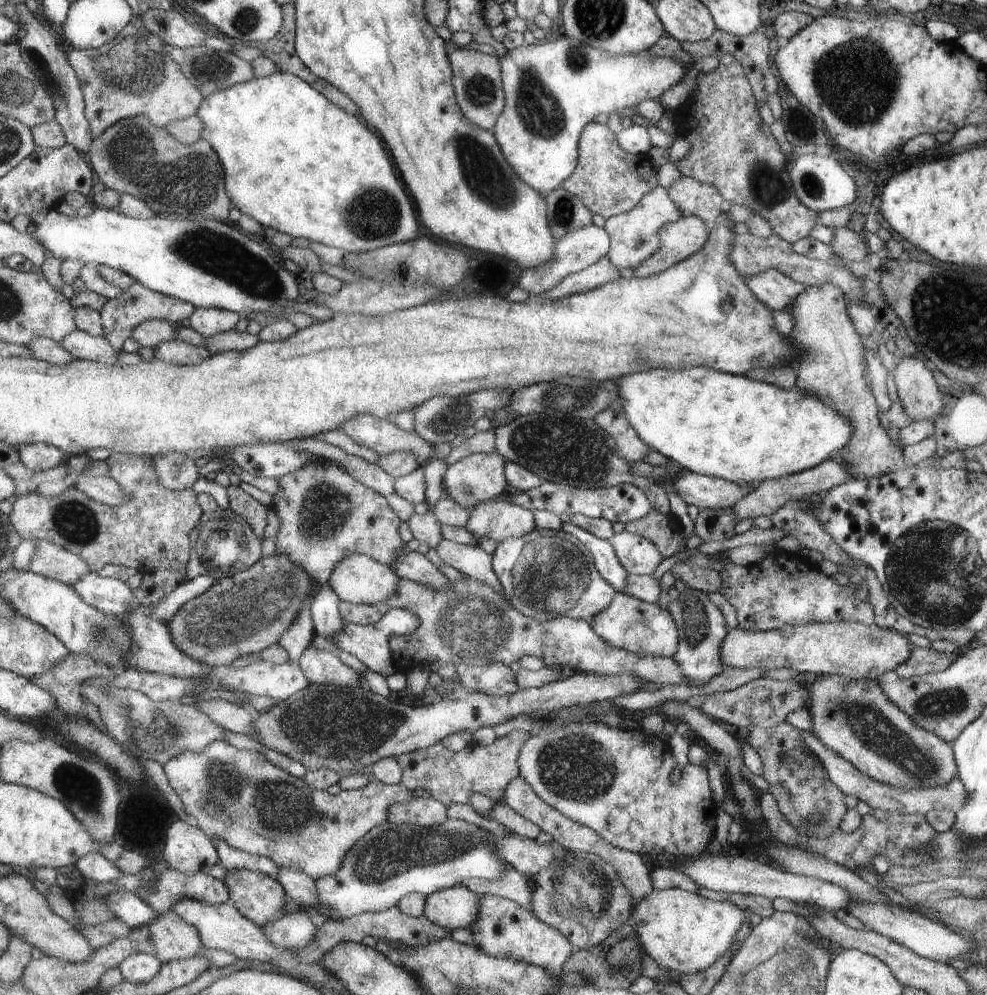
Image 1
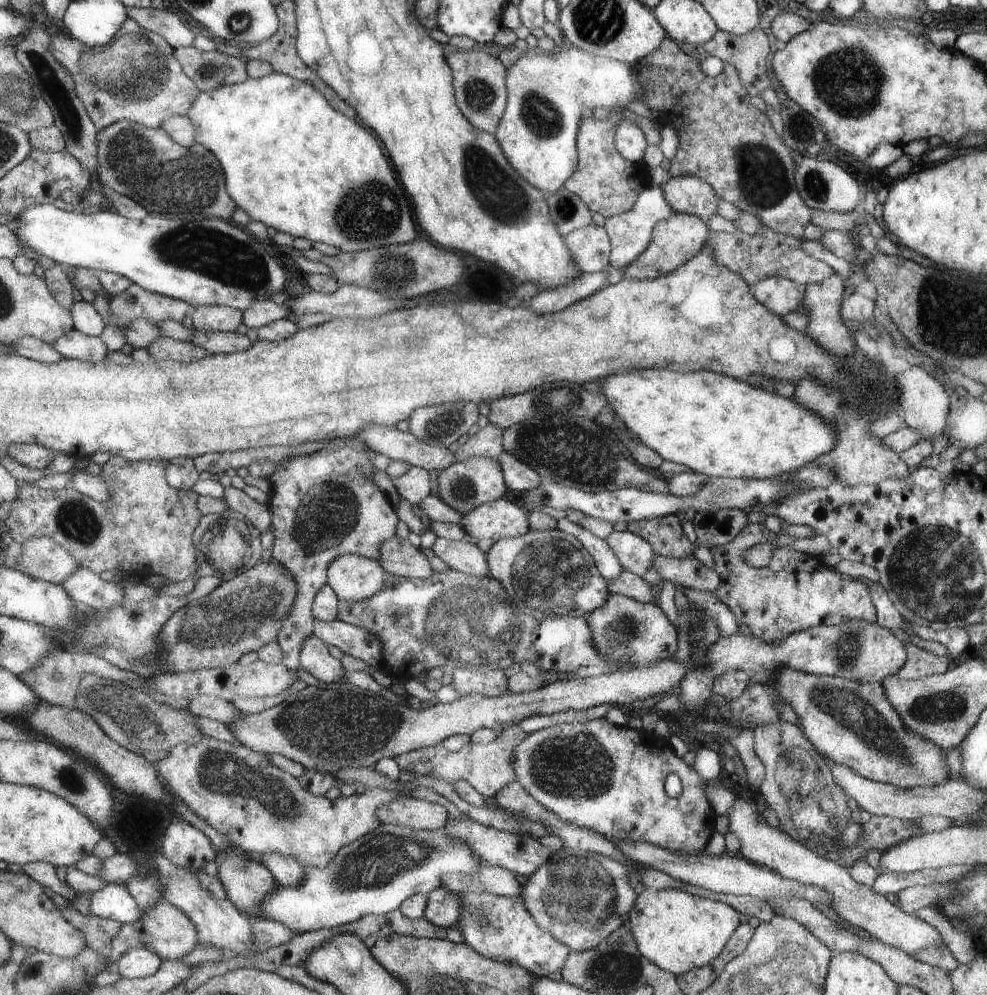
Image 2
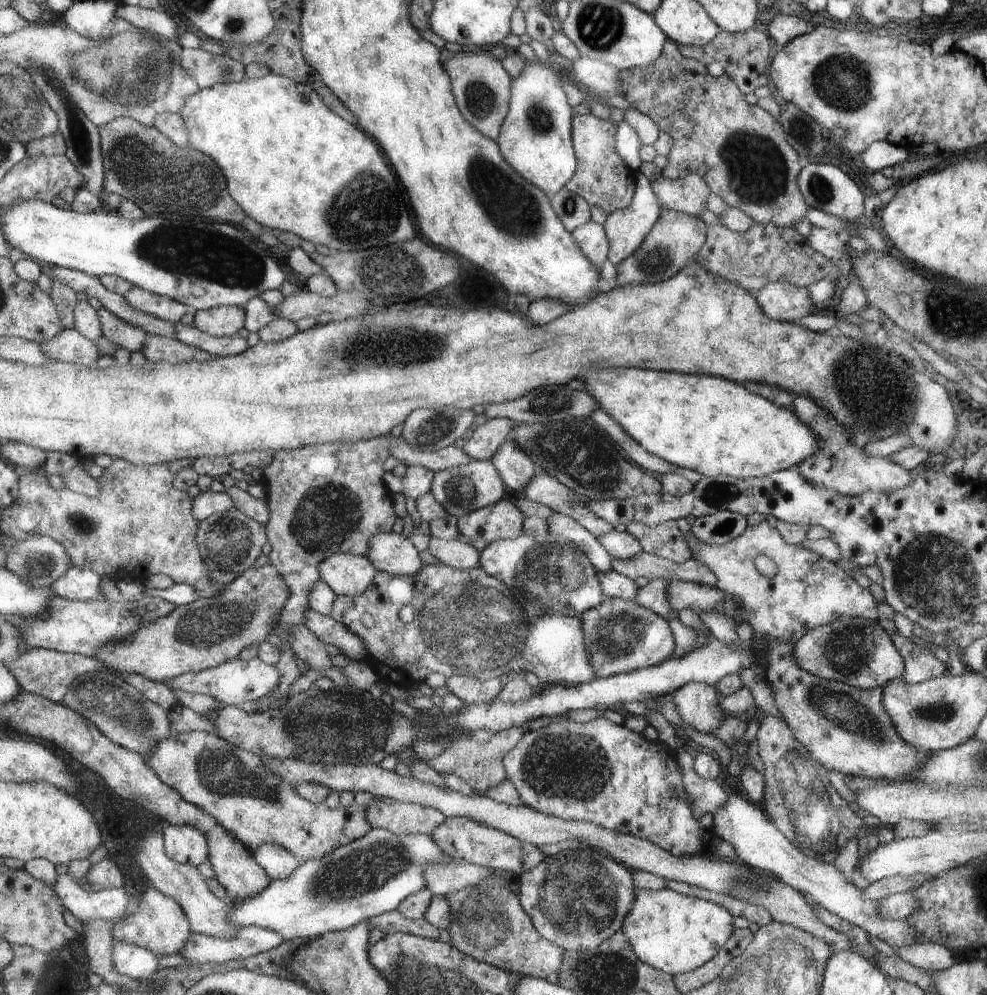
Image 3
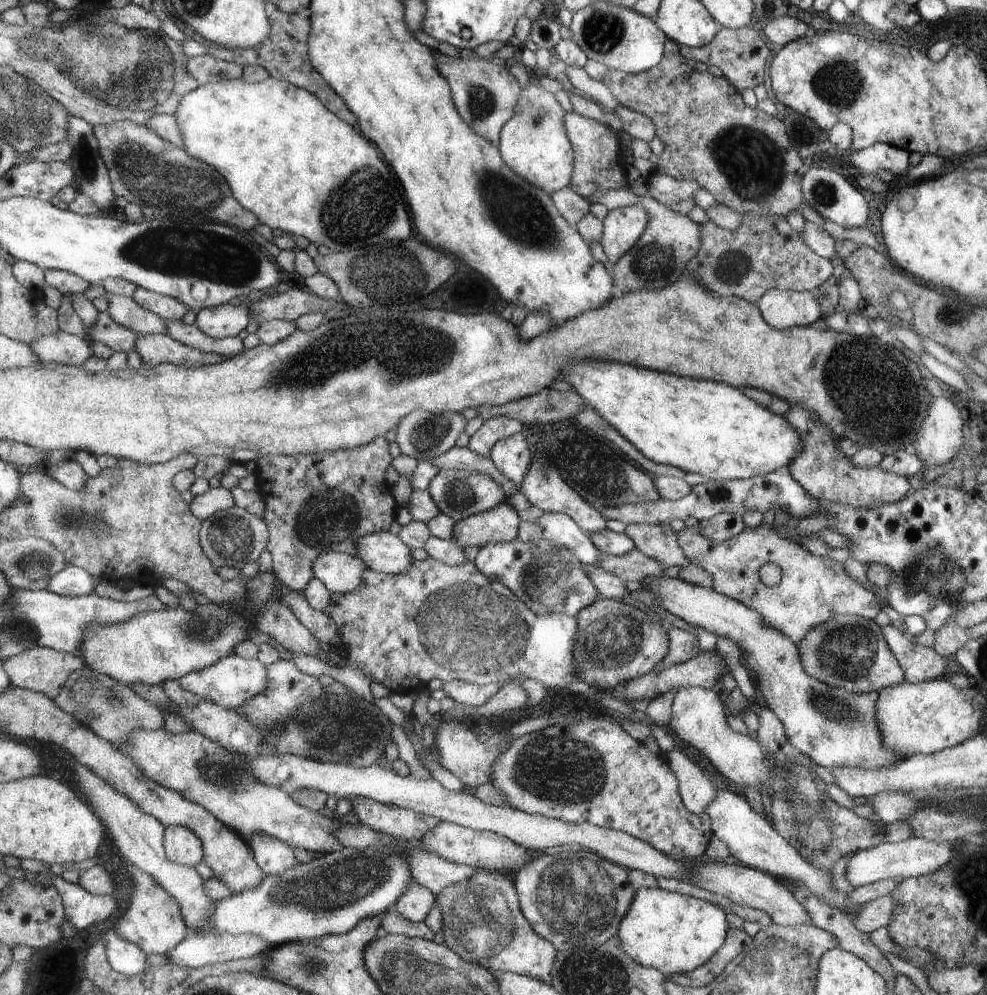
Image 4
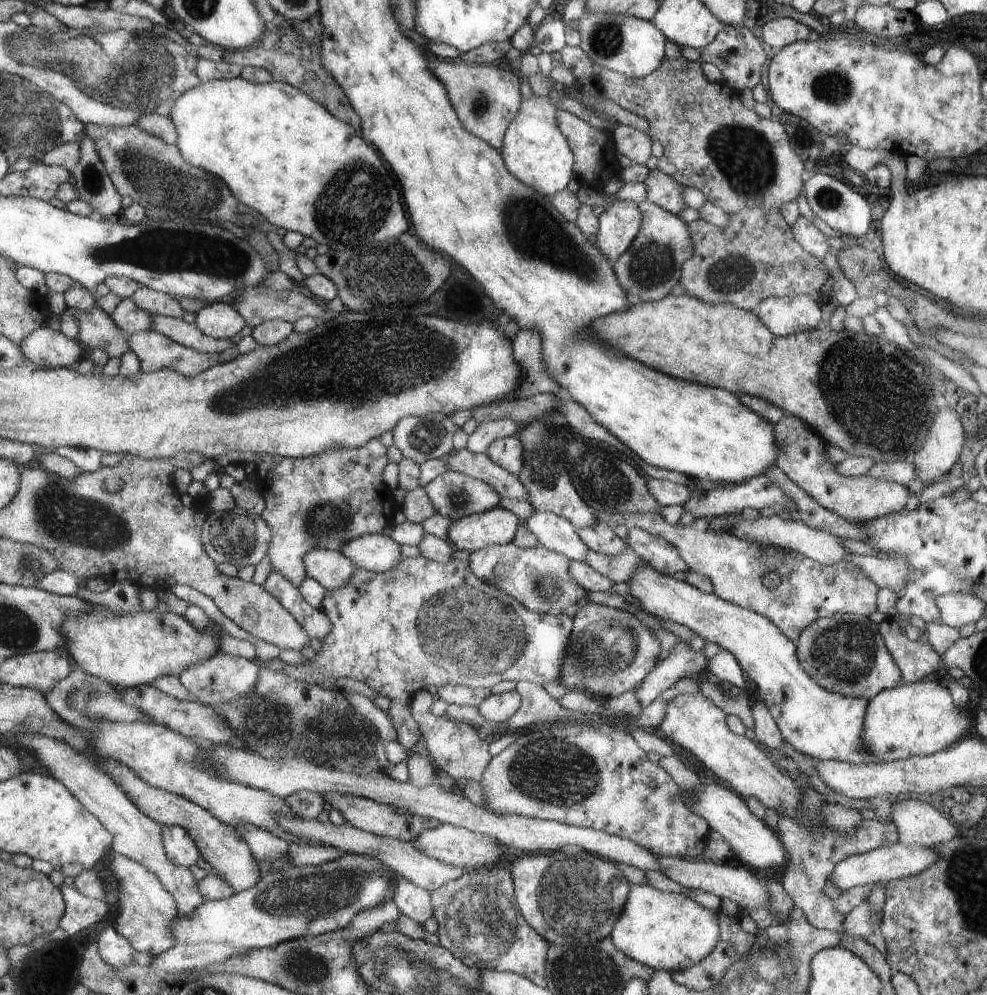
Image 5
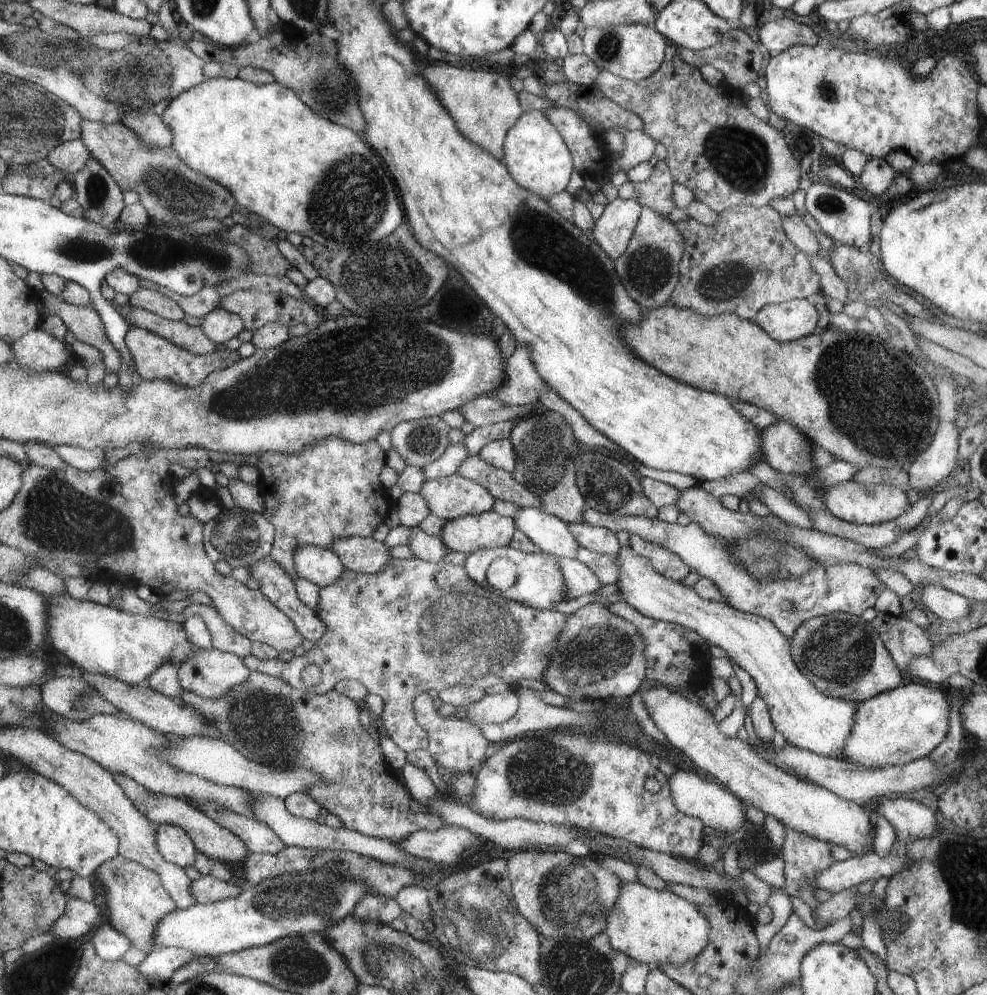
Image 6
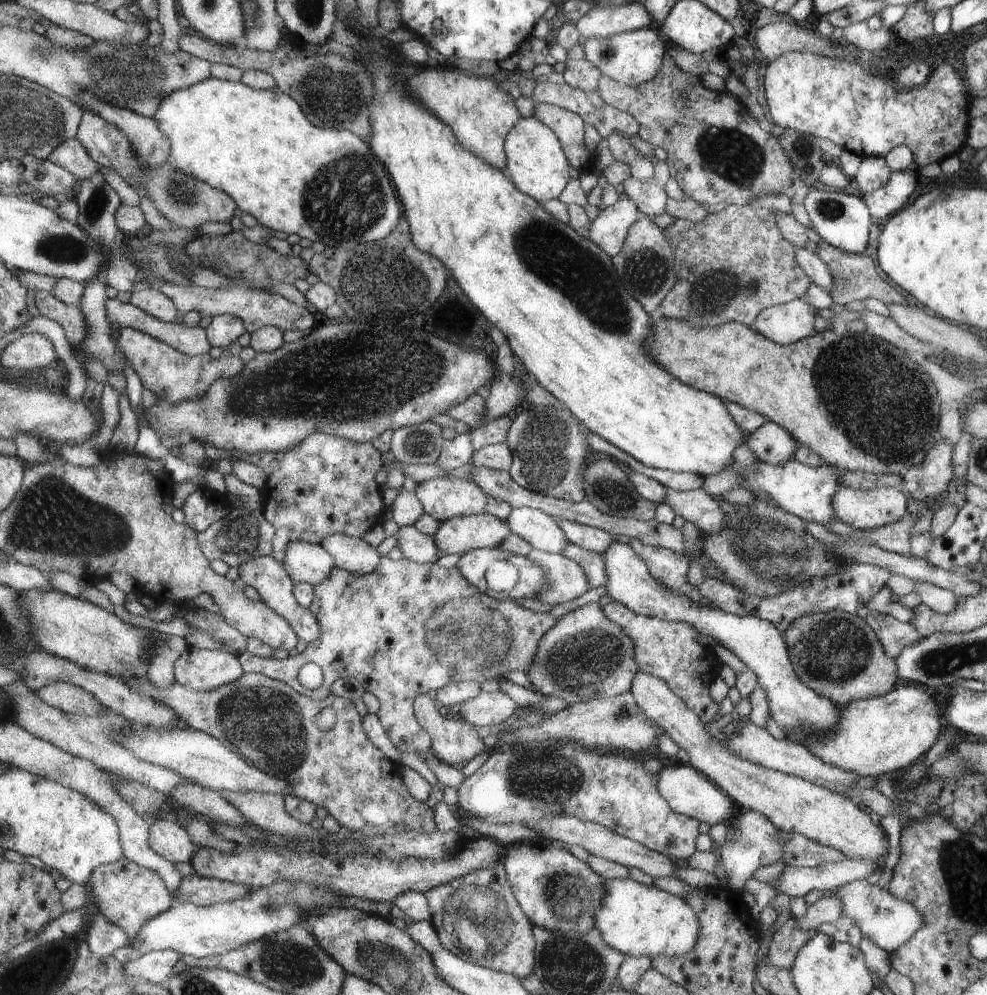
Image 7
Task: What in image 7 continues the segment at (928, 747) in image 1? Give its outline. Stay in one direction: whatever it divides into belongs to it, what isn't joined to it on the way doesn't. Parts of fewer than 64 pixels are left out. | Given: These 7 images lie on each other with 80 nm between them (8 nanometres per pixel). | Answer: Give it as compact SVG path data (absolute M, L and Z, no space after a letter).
M613 539L601 556L607 577L604 594L609 596L611 601L620 602L639 615L690 624L701 630L701 634L709 636L716 644L738 656L741 662L755 673L756 684L764 688L768 697L768 710L777 726L784 732L785 738L802 744L807 737L820 737L821 733L828 736L841 724L840 714L843 713L843 708L833 704L828 698L821 697L797 678L782 634L773 623L751 615L732 615L711 604L701 605L688 596L677 595L675 591L666 589L652 577L647 564L627 543Z

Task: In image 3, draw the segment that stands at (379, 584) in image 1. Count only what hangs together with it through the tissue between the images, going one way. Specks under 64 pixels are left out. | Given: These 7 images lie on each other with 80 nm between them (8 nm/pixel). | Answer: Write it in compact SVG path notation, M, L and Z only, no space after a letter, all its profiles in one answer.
M333 553L320 564L323 579L338 594L346 597L367 593L375 585L378 568L368 556Z

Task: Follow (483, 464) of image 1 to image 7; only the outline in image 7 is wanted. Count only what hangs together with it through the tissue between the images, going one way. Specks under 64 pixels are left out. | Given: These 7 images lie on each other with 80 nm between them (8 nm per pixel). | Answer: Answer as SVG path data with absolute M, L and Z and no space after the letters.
M431 479L418 484L415 494L421 499L427 514L439 522L451 517L472 515L483 512L486 494L476 485L457 479Z

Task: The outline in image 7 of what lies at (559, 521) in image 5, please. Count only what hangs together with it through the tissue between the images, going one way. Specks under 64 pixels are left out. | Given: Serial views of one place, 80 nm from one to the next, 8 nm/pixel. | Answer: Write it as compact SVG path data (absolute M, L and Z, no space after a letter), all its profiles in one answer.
M512 508L505 522L513 534L519 535L533 549L558 553L568 544L556 519L540 510Z

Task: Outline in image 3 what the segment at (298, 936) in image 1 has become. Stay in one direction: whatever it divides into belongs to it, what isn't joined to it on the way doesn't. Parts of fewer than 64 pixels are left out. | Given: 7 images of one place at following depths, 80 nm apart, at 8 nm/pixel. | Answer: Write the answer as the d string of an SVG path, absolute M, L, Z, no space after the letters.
M256 926L243 927L230 939L193 933L180 954L199 964L226 963L267 952L283 941L284 937L275 931Z

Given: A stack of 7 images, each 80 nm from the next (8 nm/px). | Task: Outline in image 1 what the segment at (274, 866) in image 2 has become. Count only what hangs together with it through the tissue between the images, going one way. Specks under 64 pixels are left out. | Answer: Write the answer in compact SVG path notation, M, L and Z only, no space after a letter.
M280 868L279 882L290 899L288 910L293 912L302 906L315 906L319 902L319 888L311 876L293 870Z

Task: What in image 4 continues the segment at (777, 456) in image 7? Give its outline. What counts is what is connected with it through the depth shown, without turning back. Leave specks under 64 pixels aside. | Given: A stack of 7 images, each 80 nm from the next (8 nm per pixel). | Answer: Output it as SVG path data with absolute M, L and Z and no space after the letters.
M793 405L790 410L782 414L783 418L796 430L802 440L799 453L794 454L786 469L797 482L800 483L814 499L833 501L854 509L867 509L879 505L888 505L901 501L911 492L907 479L898 474L882 471L878 464L872 467L857 468L850 458L845 458L837 450L839 439L828 426L816 417L816 414Z

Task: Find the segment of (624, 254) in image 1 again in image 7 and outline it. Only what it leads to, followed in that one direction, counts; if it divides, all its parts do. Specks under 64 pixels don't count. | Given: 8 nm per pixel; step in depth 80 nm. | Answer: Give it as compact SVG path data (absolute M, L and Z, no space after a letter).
M618 198L613 204L599 211L583 229L583 234L613 258L614 254L620 252L629 228L642 217L632 200Z

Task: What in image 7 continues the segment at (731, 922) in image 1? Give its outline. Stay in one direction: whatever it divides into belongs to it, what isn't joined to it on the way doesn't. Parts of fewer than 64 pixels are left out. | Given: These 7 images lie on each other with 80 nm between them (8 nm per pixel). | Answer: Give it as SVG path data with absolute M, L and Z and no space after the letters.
M629 877L607 880L607 892L604 894L604 904L595 912L595 928L600 931L609 947L630 957L651 958L661 954L676 957L687 953L696 944L700 930L699 920L695 911L683 898L659 890L655 885L642 885Z

